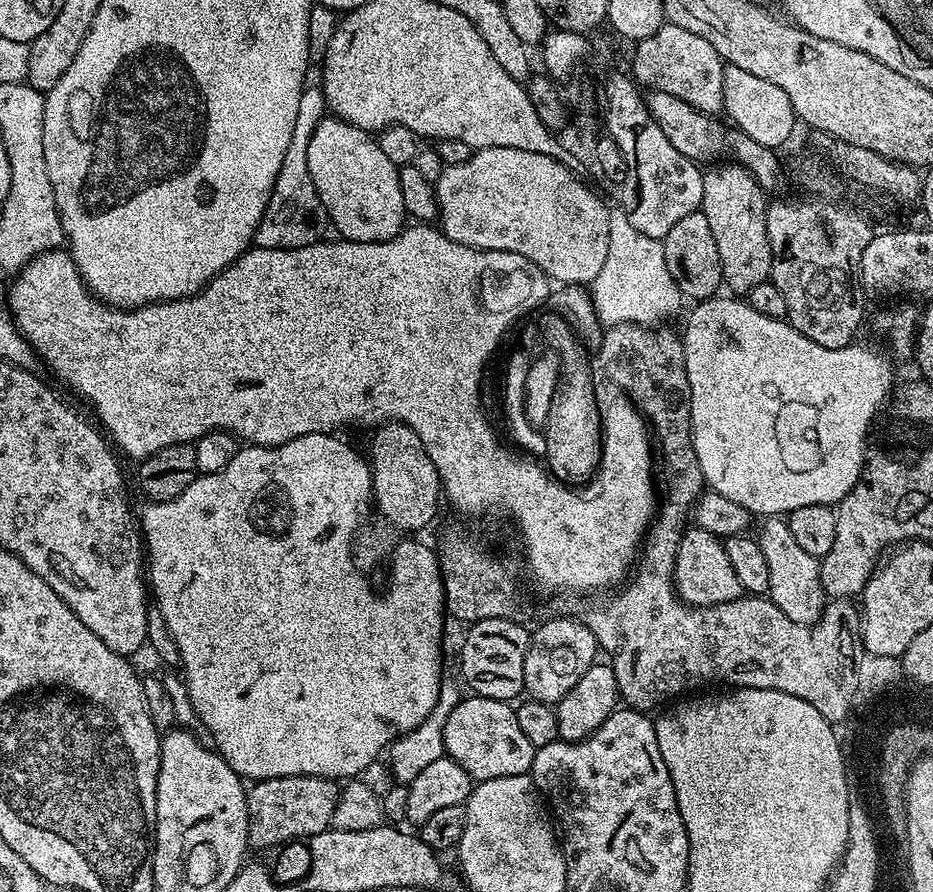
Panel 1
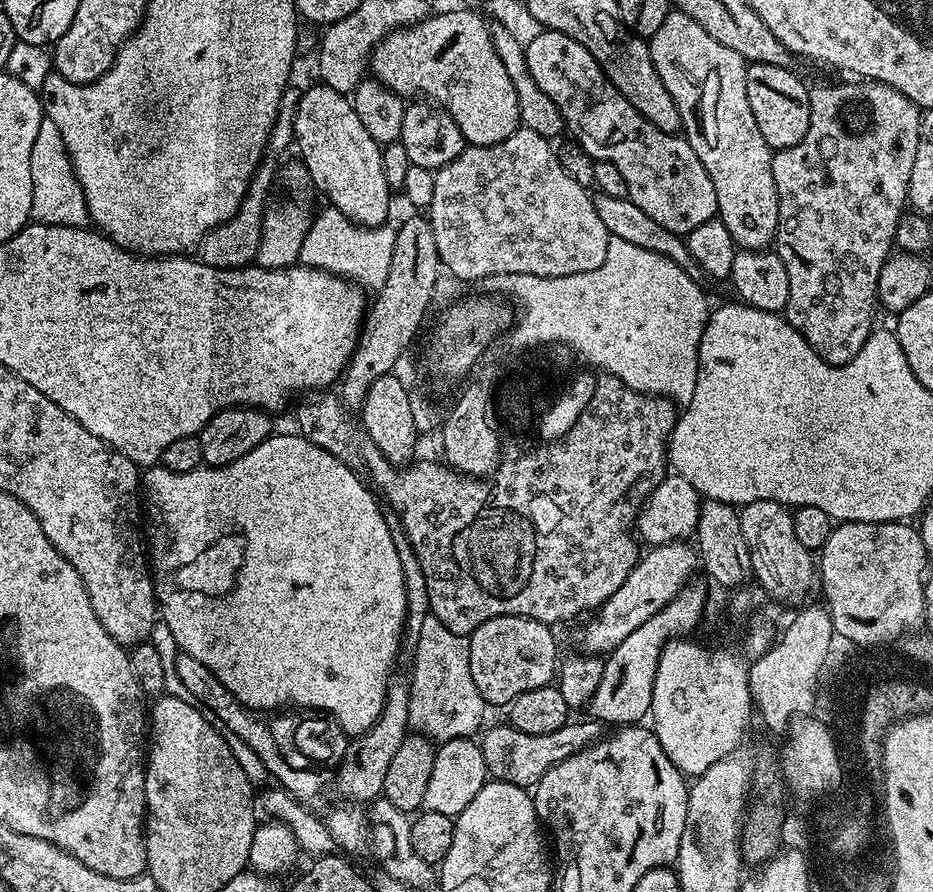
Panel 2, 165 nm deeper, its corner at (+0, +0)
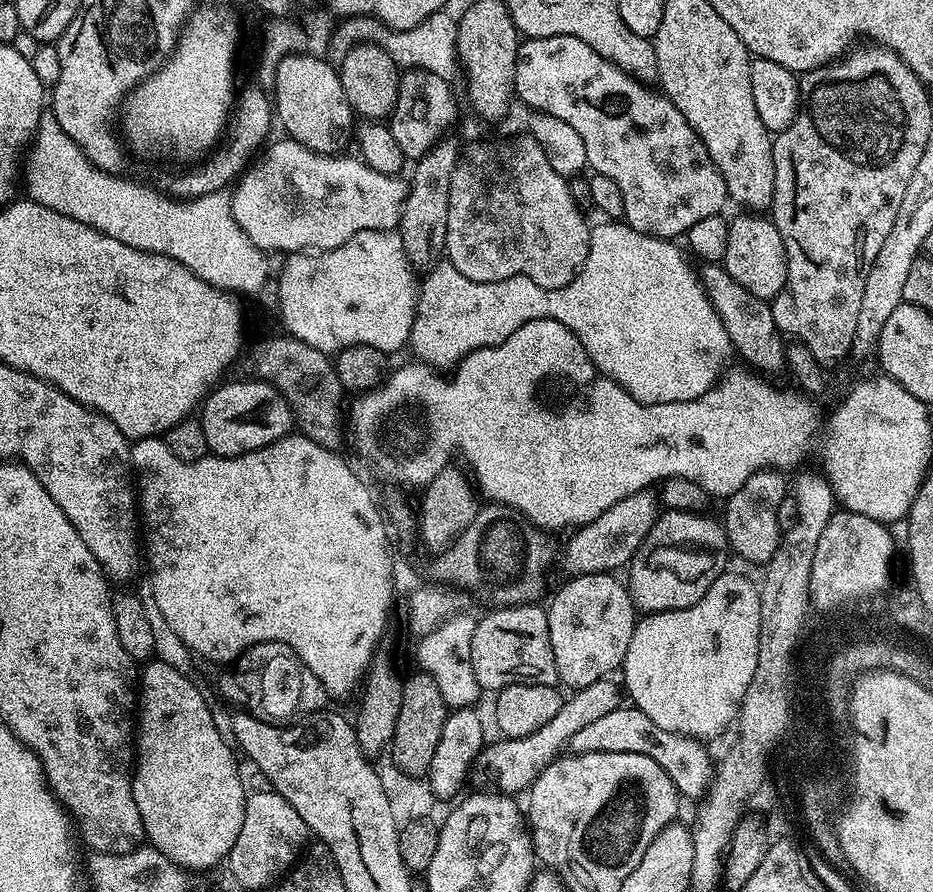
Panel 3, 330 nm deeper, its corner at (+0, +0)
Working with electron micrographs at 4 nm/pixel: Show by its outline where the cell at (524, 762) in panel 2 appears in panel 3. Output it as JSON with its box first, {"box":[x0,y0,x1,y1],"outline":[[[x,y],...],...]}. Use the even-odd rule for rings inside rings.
{"box":[570,706,714,797],"outline":[[[621,706],[610,710],[610,714],[590,722],[583,730],[574,734],[570,748],[573,753],[601,752],[602,754],[646,754],[646,758],[654,758],[662,770],[674,782],[677,793],[681,797],[703,797],[709,791],[714,780],[714,764],[708,757],[701,741],[695,736],[684,736],[681,732],[662,730],[662,726],[654,726],[642,710],[634,706]]]}

